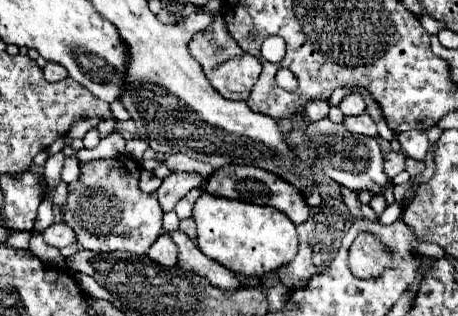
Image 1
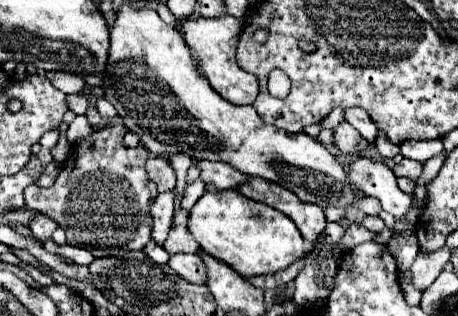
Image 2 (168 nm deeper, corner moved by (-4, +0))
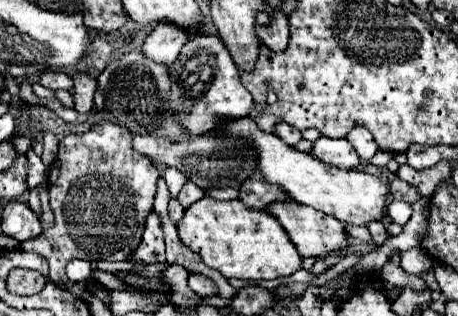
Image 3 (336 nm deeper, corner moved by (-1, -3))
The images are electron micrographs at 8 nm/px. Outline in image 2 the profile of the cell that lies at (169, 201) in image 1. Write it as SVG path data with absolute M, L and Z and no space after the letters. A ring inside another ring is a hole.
M168 190L158 194L158 198L152 204L152 220L154 220L154 228L152 228L152 238L158 244L164 244L168 230L172 226L172 218L174 218L174 200L176 200L176 192Z

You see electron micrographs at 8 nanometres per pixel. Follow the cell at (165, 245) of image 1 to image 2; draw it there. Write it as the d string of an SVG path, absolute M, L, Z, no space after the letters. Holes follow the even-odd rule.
M172 254L168 266L188 282L206 284L206 268L198 254Z

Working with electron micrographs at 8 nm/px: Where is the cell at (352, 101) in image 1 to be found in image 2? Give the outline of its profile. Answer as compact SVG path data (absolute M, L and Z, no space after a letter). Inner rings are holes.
M352 106L350 110L346 110L346 122L350 122L362 134L362 138L366 138L370 144L374 144L378 128L374 126L374 122L370 122L370 114Z

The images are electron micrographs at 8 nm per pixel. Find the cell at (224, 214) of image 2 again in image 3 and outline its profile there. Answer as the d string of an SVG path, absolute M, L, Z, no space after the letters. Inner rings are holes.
M205 195L185 209L177 233L207 267L219 271L225 279L277 279L301 269L301 255L279 221L263 211L247 209L241 201L217 201Z

